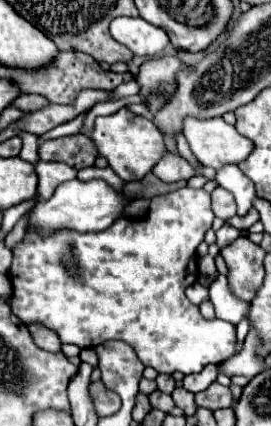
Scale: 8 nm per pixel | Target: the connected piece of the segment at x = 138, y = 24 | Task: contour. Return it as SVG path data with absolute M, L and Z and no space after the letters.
M116 17L110 23L110 33L116 41L126 45L134 55L140 57L154 57L170 47L166 31L140 17Z

